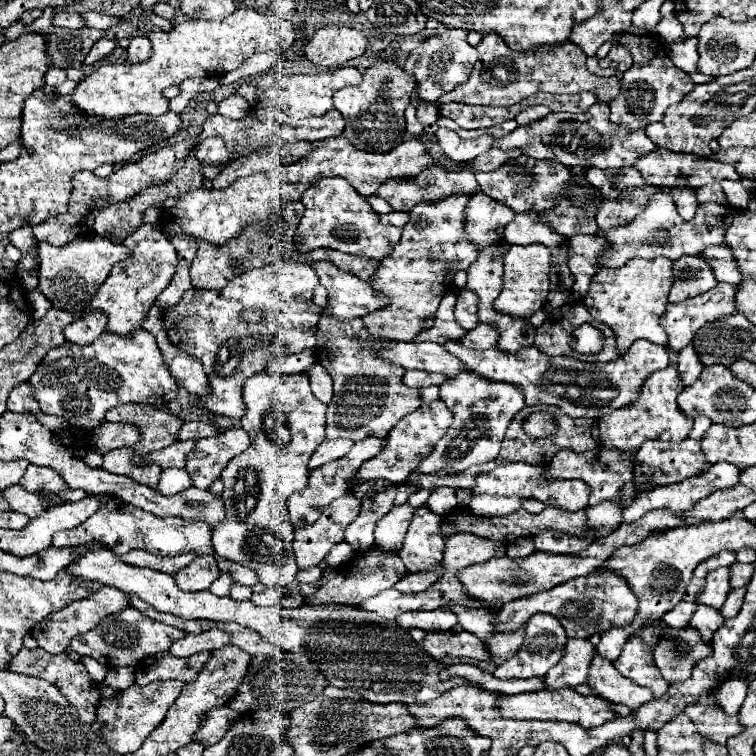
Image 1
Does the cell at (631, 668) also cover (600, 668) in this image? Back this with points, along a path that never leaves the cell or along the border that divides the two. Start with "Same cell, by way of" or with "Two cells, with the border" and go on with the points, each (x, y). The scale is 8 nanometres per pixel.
Two cells, with the border (612, 662), (614, 668), (623, 677), (629, 678), (640, 686), (650, 688), (654, 698)

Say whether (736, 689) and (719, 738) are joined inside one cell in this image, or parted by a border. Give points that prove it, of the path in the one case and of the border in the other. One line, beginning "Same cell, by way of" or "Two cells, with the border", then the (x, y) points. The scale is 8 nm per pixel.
Two cells, with the border (725, 681), (717, 689), (714, 696), (715, 701), (719, 703), (722, 710), (728, 716), (737, 715)

